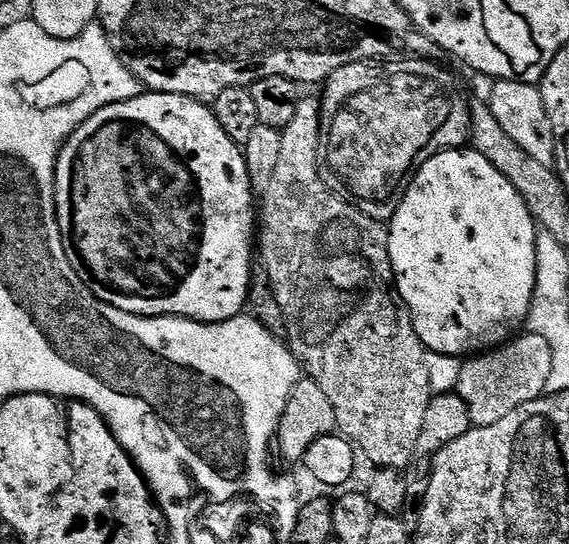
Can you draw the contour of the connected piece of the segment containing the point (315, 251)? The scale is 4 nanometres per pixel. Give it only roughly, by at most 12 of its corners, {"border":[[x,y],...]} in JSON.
{"border":[[301,99],[258,256],[335,427],[407,469],[434,403],[388,228]]}

